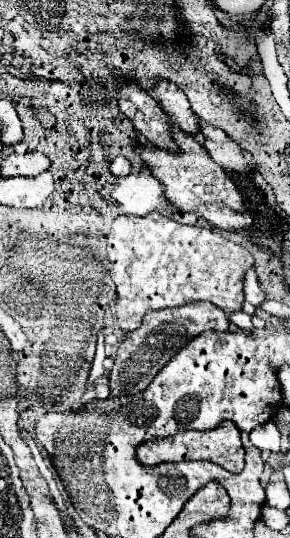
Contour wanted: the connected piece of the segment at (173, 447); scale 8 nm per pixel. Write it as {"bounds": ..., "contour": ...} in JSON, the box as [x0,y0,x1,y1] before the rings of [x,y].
{"bounds":[138,421,244,473],"contour":[[[222,421],[216,429],[210,429],[206,433],[198,431],[186,431],[172,435],[168,439],[160,441],[148,441],[138,447],[138,459],[144,465],[158,465],[158,463],[179,462],[181,460],[212,461],[222,465],[230,473],[240,473],[244,463],[244,447],[240,441],[240,431],[232,421]]]}

